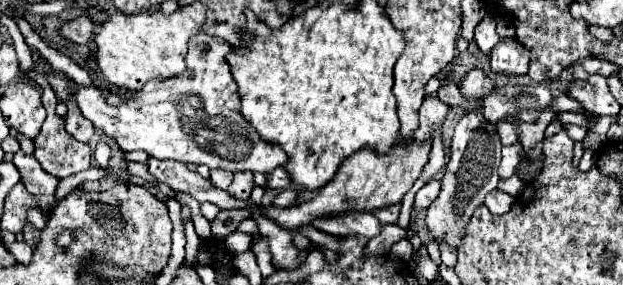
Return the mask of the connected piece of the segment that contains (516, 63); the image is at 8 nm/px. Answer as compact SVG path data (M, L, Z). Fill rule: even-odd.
M504 38L490 54L490 66L496 74L526 74L528 62L530 54L514 38Z

